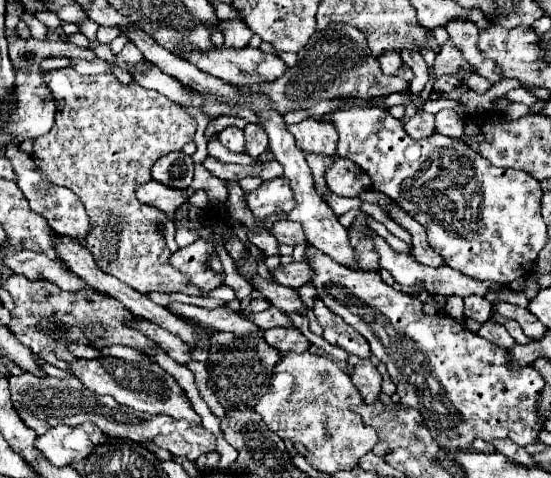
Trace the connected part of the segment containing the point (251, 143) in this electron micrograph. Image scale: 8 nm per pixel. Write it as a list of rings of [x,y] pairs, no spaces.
[[[246,125],[244,129],[244,135],[246,135],[246,143],[244,143],[244,153],[250,155],[250,157],[258,157],[260,153],[264,153],[268,149],[268,137],[266,137],[266,131],[260,129],[260,125]]]

